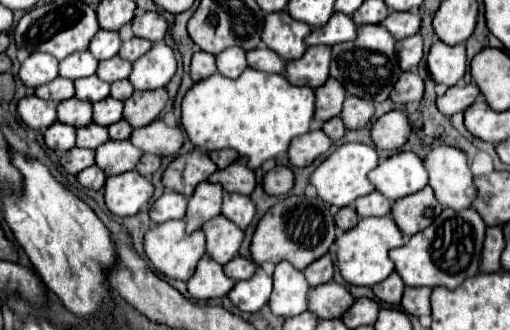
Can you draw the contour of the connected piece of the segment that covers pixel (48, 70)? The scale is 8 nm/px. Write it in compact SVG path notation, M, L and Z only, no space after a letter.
M33 53L21 63L19 77L27 87L39 87L59 75L59 61L49 53Z

